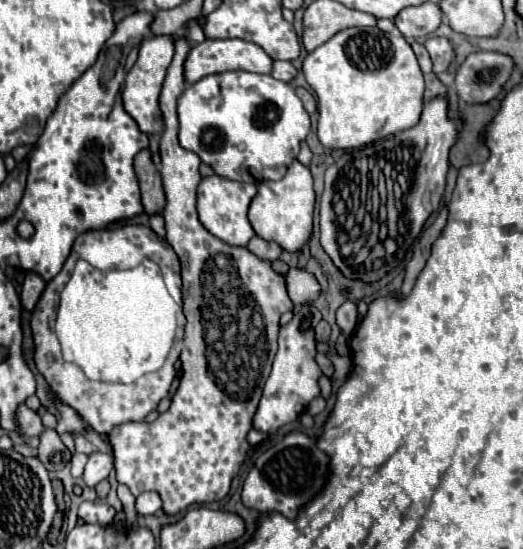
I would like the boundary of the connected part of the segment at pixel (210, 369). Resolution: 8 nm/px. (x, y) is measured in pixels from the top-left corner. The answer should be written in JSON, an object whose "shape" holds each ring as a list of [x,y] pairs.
{"shape":[[[180,38],[176,40],[176,54],[174,54],[174,60],[168,68],[168,76],[166,76],[166,82],[164,82],[164,90],[162,90],[162,96],[160,96],[160,106],[162,106],[162,114],[164,114],[164,134],[160,138],[160,156],[162,156],[162,180],[164,180],[164,192],[166,192],[166,206],[164,206],[164,220],[166,220],[166,240],[170,242],[170,246],[176,250],[178,258],[180,258],[180,264],[182,264],[182,280],[184,280],[184,314],[186,314],[186,334],[184,334],[184,348],[182,348],[182,354],[180,354],[180,360],[182,360],[182,368],[184,368],[184,376],[180,380],[180,386],[172,398],[172,404],[170,408],[160,414],[154,422],[124,422],[116,428],[110,430],[108,434],[108,440],[110,440],[110,446],[112,446],[112,454],[114,454],[114,464],[116,464],[116,476],[118,476],[118,482],[126,484],[130,488],[130,492],[134,496],[142,494],[142,492],[148,492],[148,490],[154,490],[160,494],[162,498],[162,508],[166,514],[176,514],[176,512],[182,512],[186,510],[190,504],[208,504],[208,502],[214,502],[214,500],[222,500],[228,490],[230,490],[230,484],[232,484],[232,478],[238,474],[240,470],[240,464],[244,462],[244,456],[246,452],[250,450],[250,444],[246,442],[246,434],[248,430],[252,428],[252,414],[256,412],[256,406],[260,402],[260,394],[262,394],[262,388],[264,388],[264,382],[268,380],[268,374],[270,374],[270,368],[272,368],[272,358],[276,354],[276,338],[278,338],[278,320],[280,320],[280,314],[286,312],[286,310],[292,310],[292,302],[286,294],[286,284],[284,284],[284,276],[276,274],[270,266],[268,260],[262,260],[258,258],[256,254],[252,254],[248,248],[236,248],[236,246],[230,246],[222,240],[218,240],[216,236],[212,236],[198,220],[198,212],[196,212],[196,188],[202,180],[200,172],[198,172],[198,166],[200,166],[200,158],[190,152],[190,150],[184,150],[178,142],[178,116],[176,116],[176,100],[178,96],[184,92],[184,60],[190,52],[190,44],[188,40]]]}

